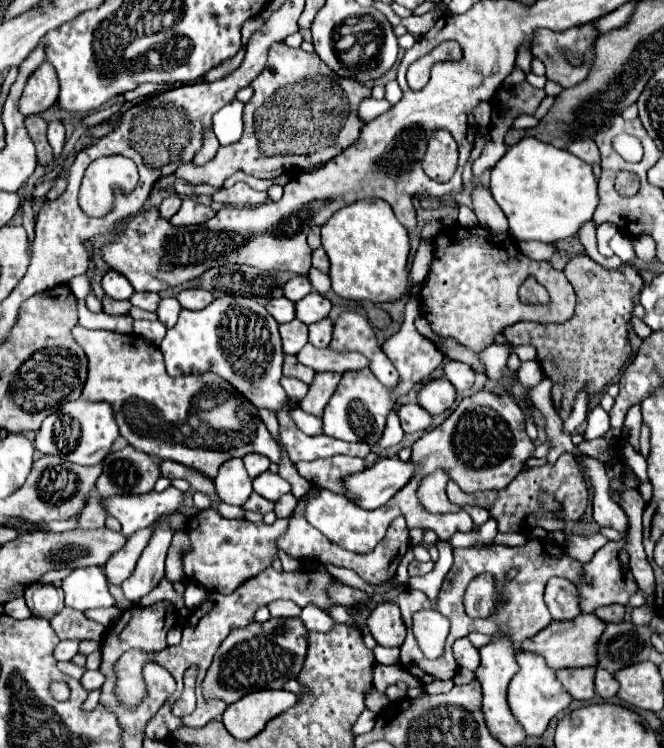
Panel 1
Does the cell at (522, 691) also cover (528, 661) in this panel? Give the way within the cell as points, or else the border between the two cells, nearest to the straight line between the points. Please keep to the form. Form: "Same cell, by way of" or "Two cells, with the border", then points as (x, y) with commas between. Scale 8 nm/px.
Same cell, by way of (527, 677)

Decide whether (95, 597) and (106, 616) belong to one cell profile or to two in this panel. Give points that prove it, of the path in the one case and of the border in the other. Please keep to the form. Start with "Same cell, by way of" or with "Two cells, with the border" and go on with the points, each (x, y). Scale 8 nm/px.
Two cells, with the border (84, 613), (86, 610), (116, 606)

